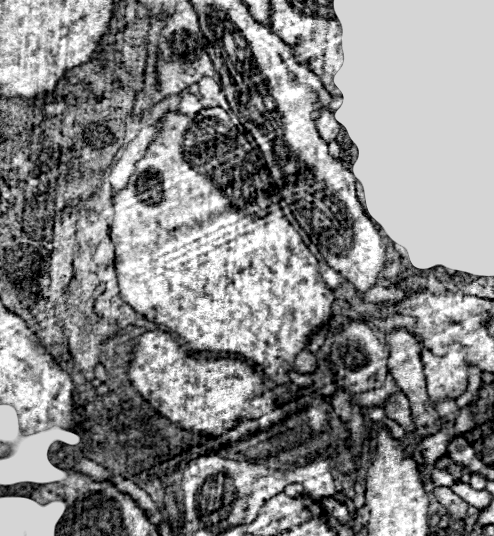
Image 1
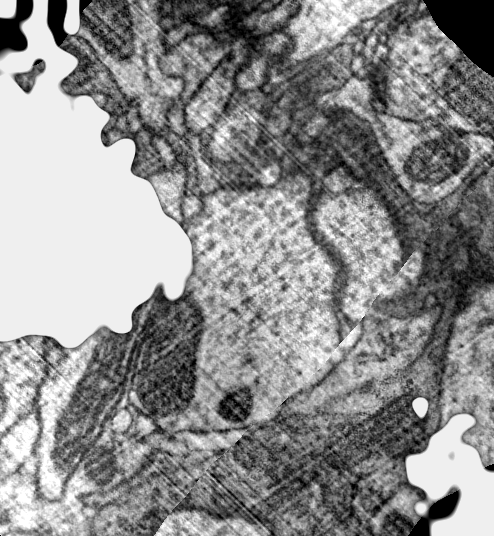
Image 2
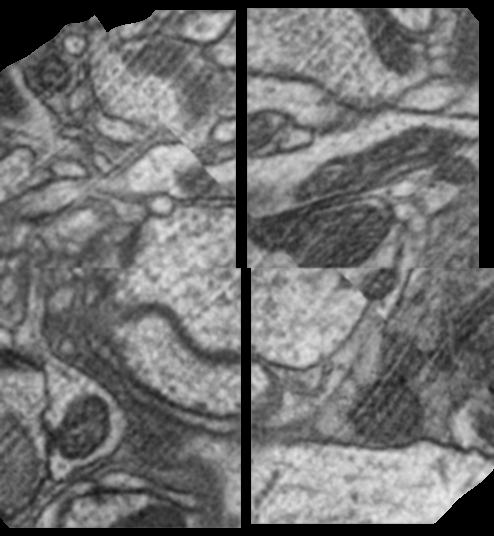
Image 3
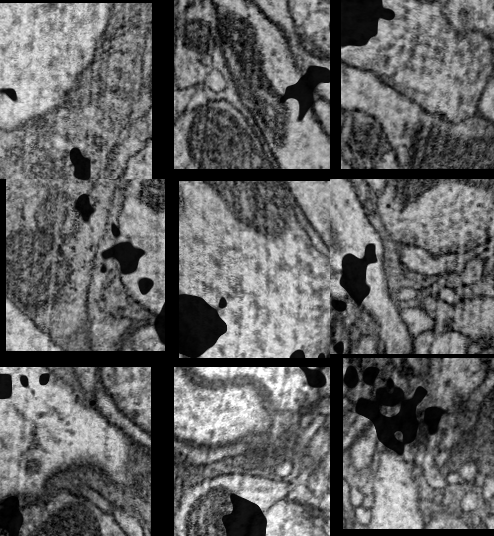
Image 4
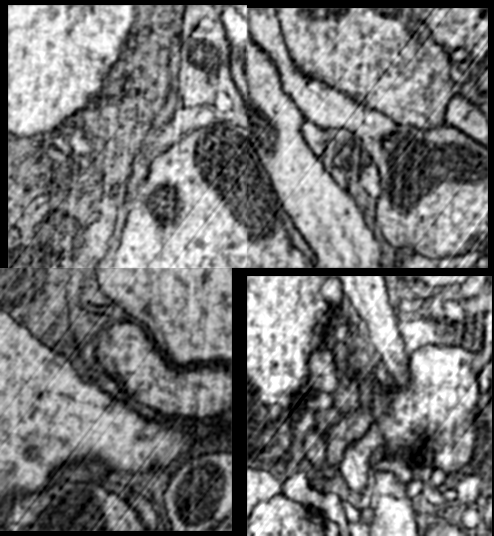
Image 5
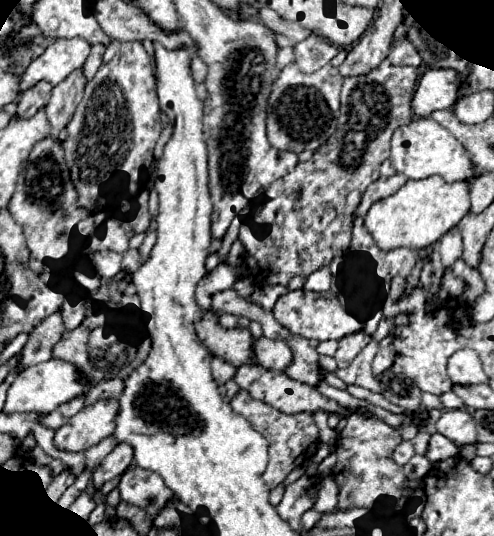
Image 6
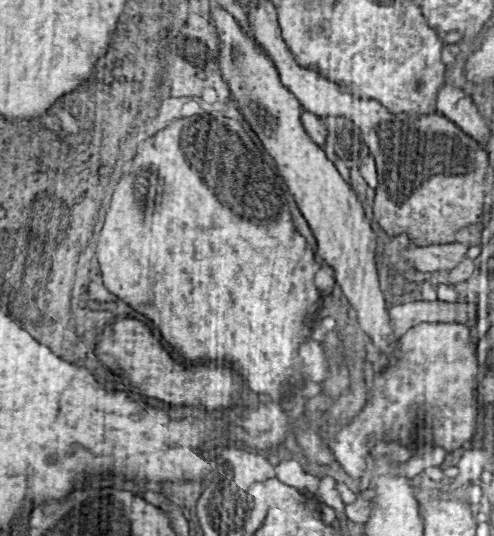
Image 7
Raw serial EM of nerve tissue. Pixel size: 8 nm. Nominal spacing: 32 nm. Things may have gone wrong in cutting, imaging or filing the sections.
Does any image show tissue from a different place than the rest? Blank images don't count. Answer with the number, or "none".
6

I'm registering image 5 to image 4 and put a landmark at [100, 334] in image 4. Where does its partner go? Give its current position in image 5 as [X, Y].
[76, 330]

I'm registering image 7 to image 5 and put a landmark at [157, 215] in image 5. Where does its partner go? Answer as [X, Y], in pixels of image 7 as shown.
[139, 195]

